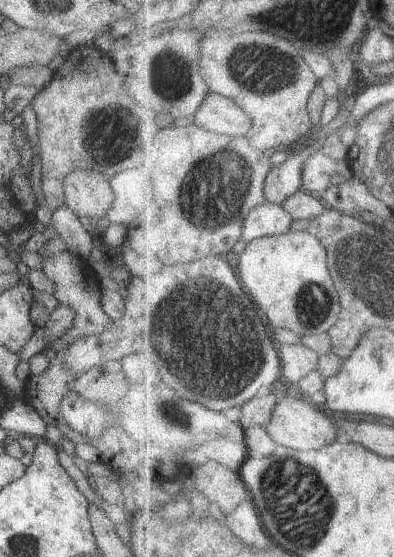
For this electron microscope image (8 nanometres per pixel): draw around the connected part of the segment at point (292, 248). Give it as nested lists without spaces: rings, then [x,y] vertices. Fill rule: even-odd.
[[[291,230],[278,236],[267,236],[247,243],[245,251],[239,255],[239,271],[244,287],[249,294],[261,305],[275,327],[293,329],[300,336],[322,334],[339,321],[341,317],[341,294],[333,279],[330,268],[329,252],[326,244],[309,232]]]

